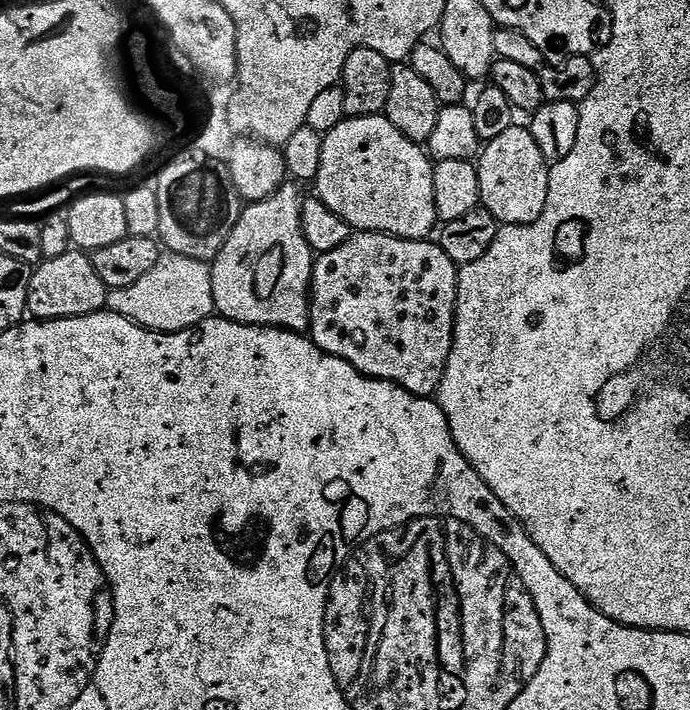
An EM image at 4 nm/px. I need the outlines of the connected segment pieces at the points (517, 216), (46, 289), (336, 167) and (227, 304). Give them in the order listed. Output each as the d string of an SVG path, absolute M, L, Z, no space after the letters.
M514 126L510 130L506 130L506 134L498 134L498 138L487 141L479 153L480 203L501 225L533 224L546 206L549 171L549 161L545 160L542 150L538 150L538 142L534 142L531 131L527 127Z
M69 250L58 258L44 260L31 273L27 315L37 320L61 320L102 312L108 303L109 291L102 278L98 278L98 270L94 270L91 255L80 250Z
M383 114L346 118L337 128L326 133L322 166L318 166L314 187L315 195L322 203L334 210L334 214L347 222L352 230L381 232L403 240L426 240L433 235L438 224L434 206L433 161L421 145L406 139Z
M285 182L265 200L249 203L241 211L230 238L226 238L222 250L211 261L216 312L225 320L239 324L261 324L267 328L286 328L301 334L309 331L312 322L310 289L314 253L308 245L300 217L302 195L295 187L299 188L295 183Z

